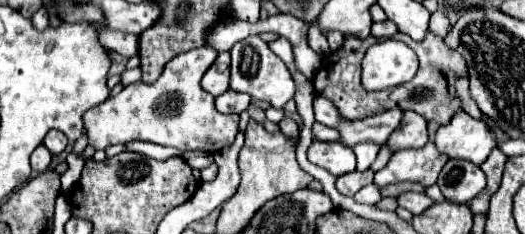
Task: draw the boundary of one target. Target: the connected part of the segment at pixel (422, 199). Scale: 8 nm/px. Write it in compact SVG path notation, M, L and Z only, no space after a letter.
M405 192L399 196L399 206L411 210L413 214L421 214L423 210L427 210L433 204L435 202L425 192Z

